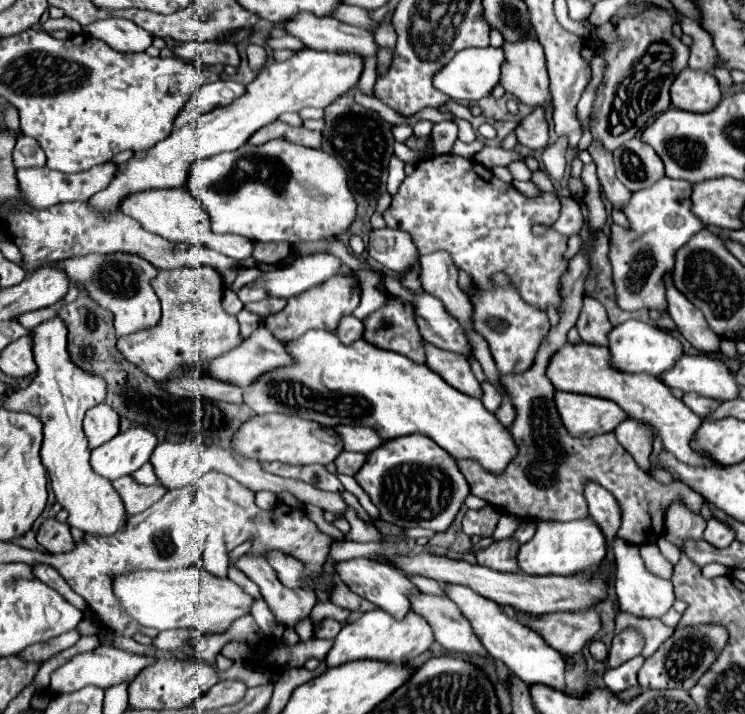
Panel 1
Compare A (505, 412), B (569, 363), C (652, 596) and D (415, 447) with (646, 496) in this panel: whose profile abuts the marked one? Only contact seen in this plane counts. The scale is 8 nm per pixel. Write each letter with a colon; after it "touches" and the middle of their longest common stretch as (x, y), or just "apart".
A: touches (510, 403)
B: touches (548, 363)
C: touches (627, 543)
D: touches (464, 476)

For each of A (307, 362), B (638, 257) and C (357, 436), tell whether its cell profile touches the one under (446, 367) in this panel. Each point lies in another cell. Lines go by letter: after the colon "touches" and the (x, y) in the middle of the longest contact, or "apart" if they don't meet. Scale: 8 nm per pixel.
A: touches (450, 384)
B: apart
C: apart

